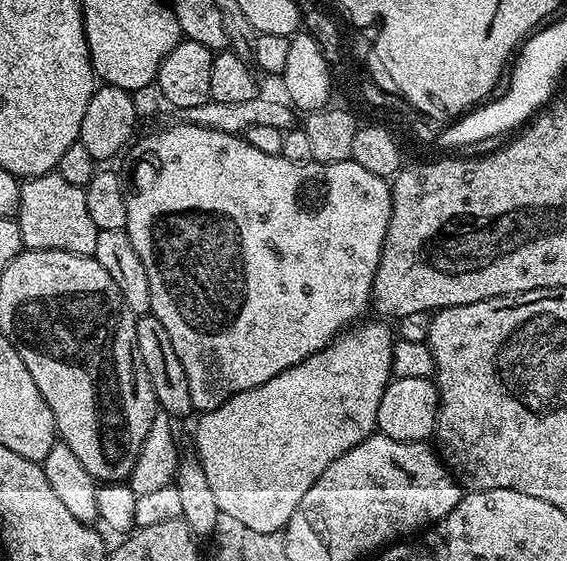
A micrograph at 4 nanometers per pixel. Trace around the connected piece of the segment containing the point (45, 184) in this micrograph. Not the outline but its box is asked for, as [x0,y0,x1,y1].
[16,173,99,256]

